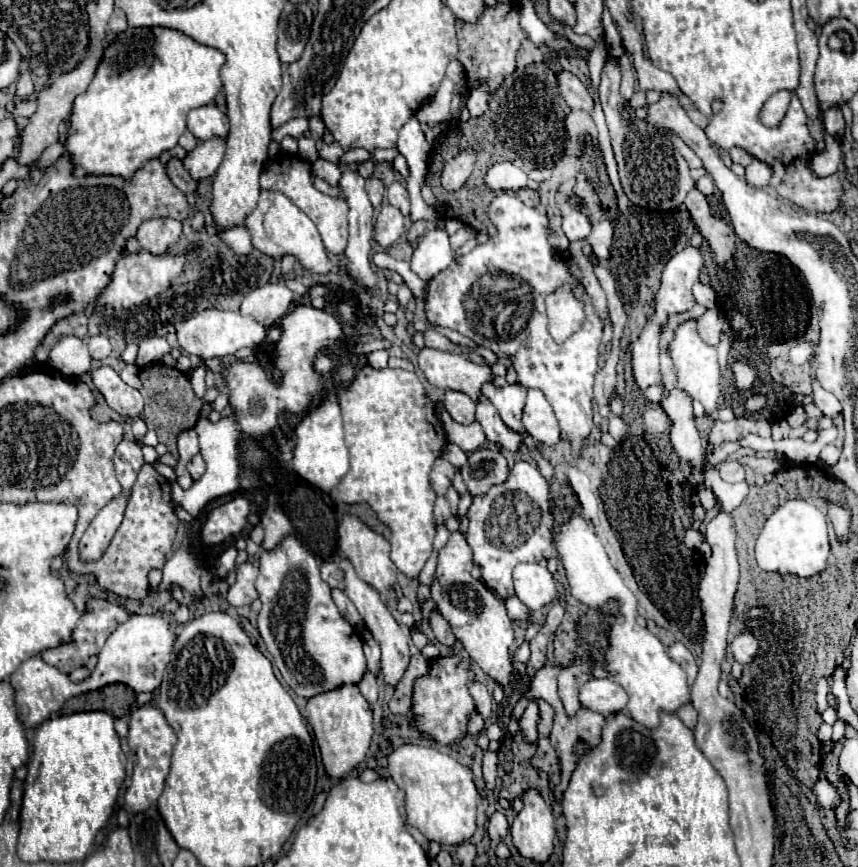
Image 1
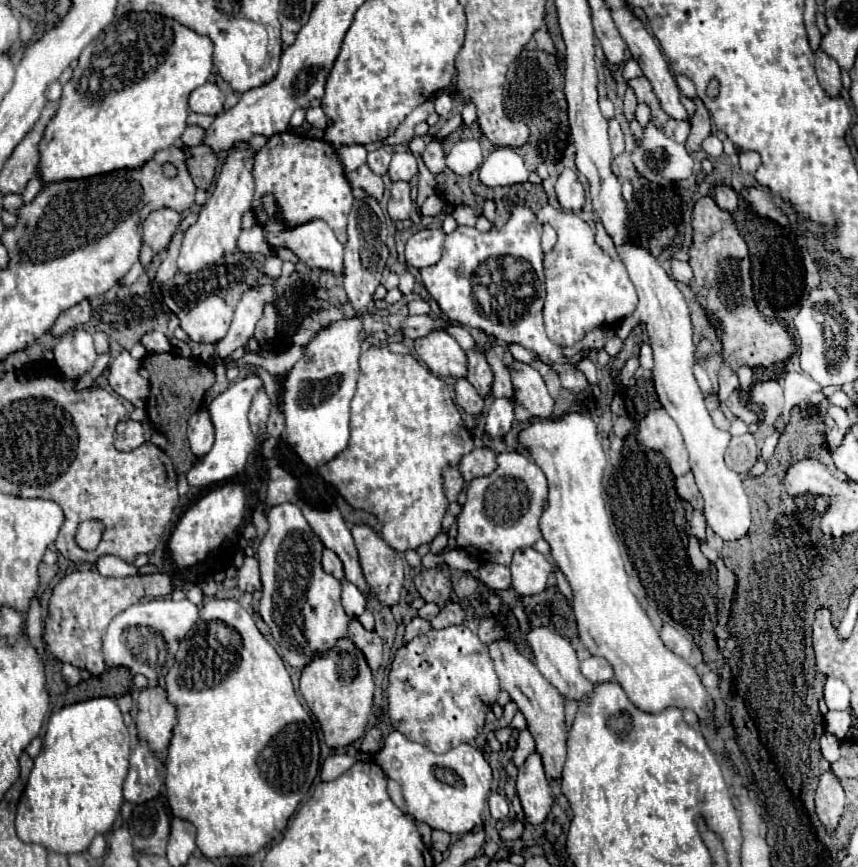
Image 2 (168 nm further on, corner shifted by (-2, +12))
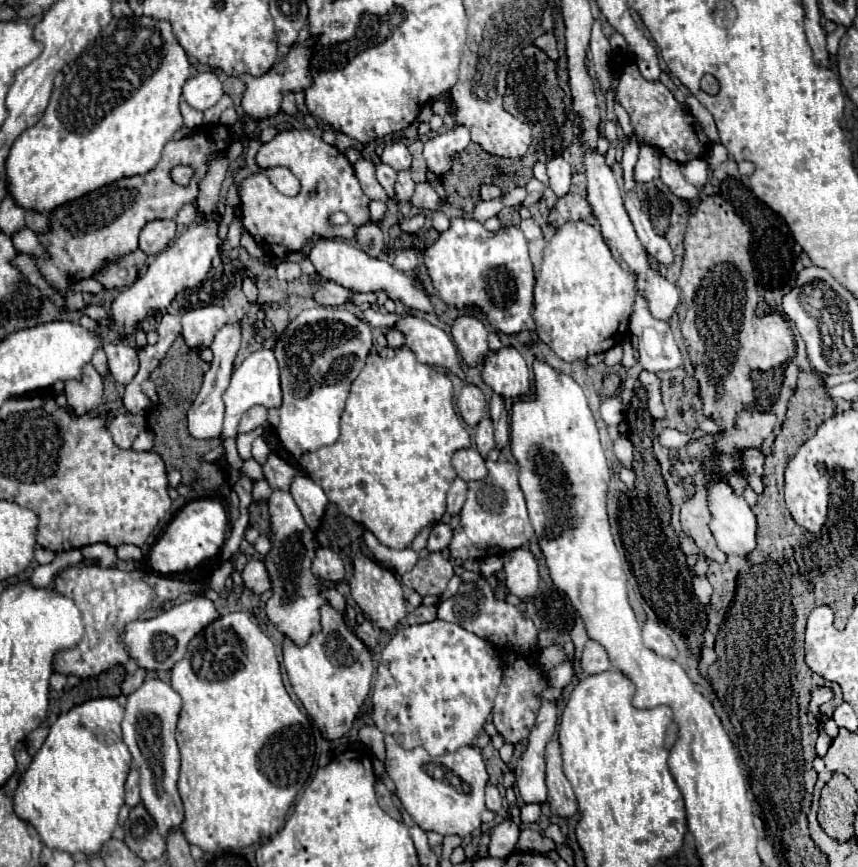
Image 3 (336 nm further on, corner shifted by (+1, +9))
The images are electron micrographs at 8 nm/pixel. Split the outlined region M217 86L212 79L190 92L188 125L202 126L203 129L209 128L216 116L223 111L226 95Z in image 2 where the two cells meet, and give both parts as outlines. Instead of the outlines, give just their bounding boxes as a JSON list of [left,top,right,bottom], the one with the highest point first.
[[188,79,225,116],[187,112,215,129]]

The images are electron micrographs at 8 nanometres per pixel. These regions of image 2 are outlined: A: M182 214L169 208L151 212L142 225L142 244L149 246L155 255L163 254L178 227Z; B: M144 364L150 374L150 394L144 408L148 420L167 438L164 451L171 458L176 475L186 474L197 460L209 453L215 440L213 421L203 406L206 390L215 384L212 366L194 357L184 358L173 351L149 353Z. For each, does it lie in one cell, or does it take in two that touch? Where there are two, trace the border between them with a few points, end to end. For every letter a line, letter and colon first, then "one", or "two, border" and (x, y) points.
A: one
B: two, border (203, 406), (187, 419), (185, 433), (189, 449), (197, 459)

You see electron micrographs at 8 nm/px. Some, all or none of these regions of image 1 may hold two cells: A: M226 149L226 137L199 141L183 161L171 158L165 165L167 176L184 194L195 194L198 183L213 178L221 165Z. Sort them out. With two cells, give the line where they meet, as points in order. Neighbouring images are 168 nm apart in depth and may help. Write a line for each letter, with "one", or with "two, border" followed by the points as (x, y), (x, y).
A: two, border (183, 161), (182, 166), (184, 169), (192, 179), (198, 182)

